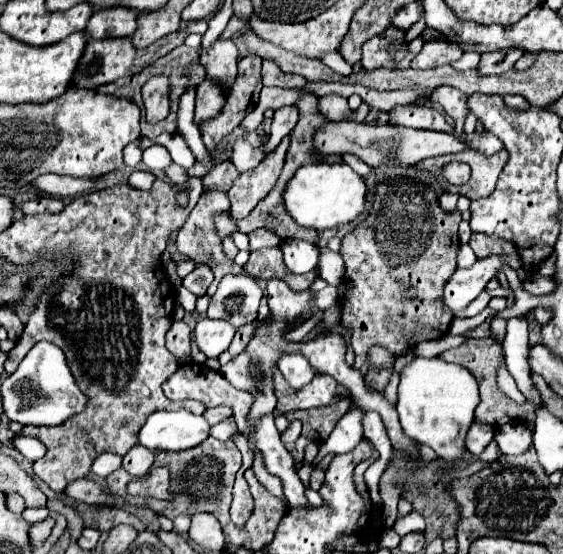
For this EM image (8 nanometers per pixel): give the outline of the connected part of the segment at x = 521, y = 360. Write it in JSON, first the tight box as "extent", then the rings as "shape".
{"extent":[503,318,539,404],"shape":[[[521,318],[507,320],[507,336],[503,340],[503,350],[507,358],[507,368],[513,374],[519,390],[525,398],[539,404],[539,394],[531,382],[531,370],[527,366],[527,322]]]}

